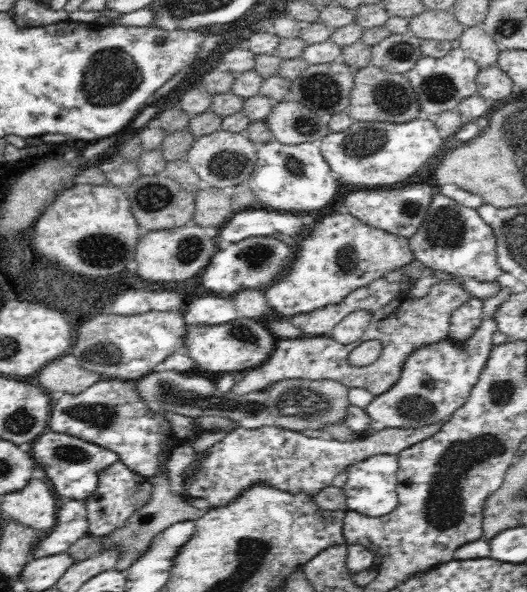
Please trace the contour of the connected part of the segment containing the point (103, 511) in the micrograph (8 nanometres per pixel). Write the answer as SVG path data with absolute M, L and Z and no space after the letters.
M119 460L110 463L98 473L98 482L94 492L83 500L87 512L88 534L99 537L108 534L113 528L122 526L134 510L146 504L151 492L152 484L147 476L130 470Z

